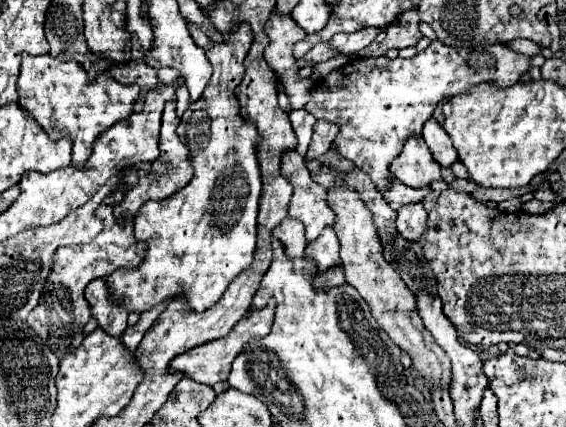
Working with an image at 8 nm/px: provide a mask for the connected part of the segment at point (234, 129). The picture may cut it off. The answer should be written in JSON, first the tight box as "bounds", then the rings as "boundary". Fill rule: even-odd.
{"bounds":[108,23,260,311],"boundary":[[[188,23],[192,39],[206,51],[206,57],[214,69],[212,79],[208,81],[202,97],[194,101],[182,115],[178,125],[178,137],[190,151],[190,165],[194,175],[186,187],[182,187],[172,197],[162,201],[148,201],[140,207],[134,221],[134,237],[146,245],[144,259],[138,267],[118,269],[108,281],[108,289],[114,295],[114,301],[120,301],[128,311],[148,311],[166,297],[184,295],[190,303],[190,309],[204,311],[212,307],[236,275],[240,275],[252,263],[256,249],[256,219],[258,219],[258,201],[260,201],[260,163],[256,156],[255,145],[260,139],[256,126],[240,117],[240,105],[234,95],[234,89],[244,73],[244,57],[252,45],[252,29],[248,25],[236,25],[232,33],[226,33],[224,41],[216,43],[204,35],[194,23]]]}

